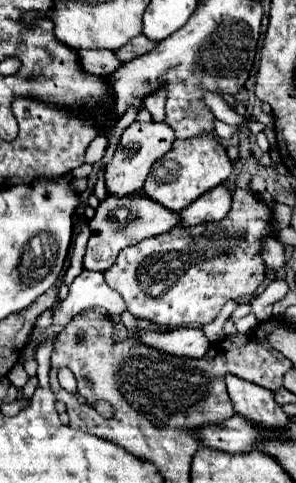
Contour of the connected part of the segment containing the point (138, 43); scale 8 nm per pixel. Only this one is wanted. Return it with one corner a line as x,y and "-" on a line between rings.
143,34
135,36
133,40
129,40
125,46
121,46
117,50
117,58
123,60
123,62
129,62
137,56
143,56
143,54
149,54
149,50
153,50
157,46
157,42
149,42
149,38
145,38

